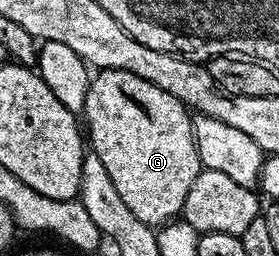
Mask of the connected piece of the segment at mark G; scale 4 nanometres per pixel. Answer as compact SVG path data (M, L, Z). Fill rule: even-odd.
M101 70L88 83L86 104L82 111L82 118L86 123L86 138L90 143L91 153L96 154L98 160L102 160L102 165L105 166L106 172L110 172L110 180L114 180L114 188L118 188L118 196L122 196L126 208L130 208L130 212L134 212L134 216L138 216L138 220L142 220L147 226L159 228L171 223L183 211L186 192L190 192L190 184L194 184L194 180L198 177L202 169L200 157L198 156L198 148L196 147L194 118L188 107L178 101L174 96L170 96L170 92L162 92L162 88L150 84L150 80L142 80L142 76L134 76L134 72Z

